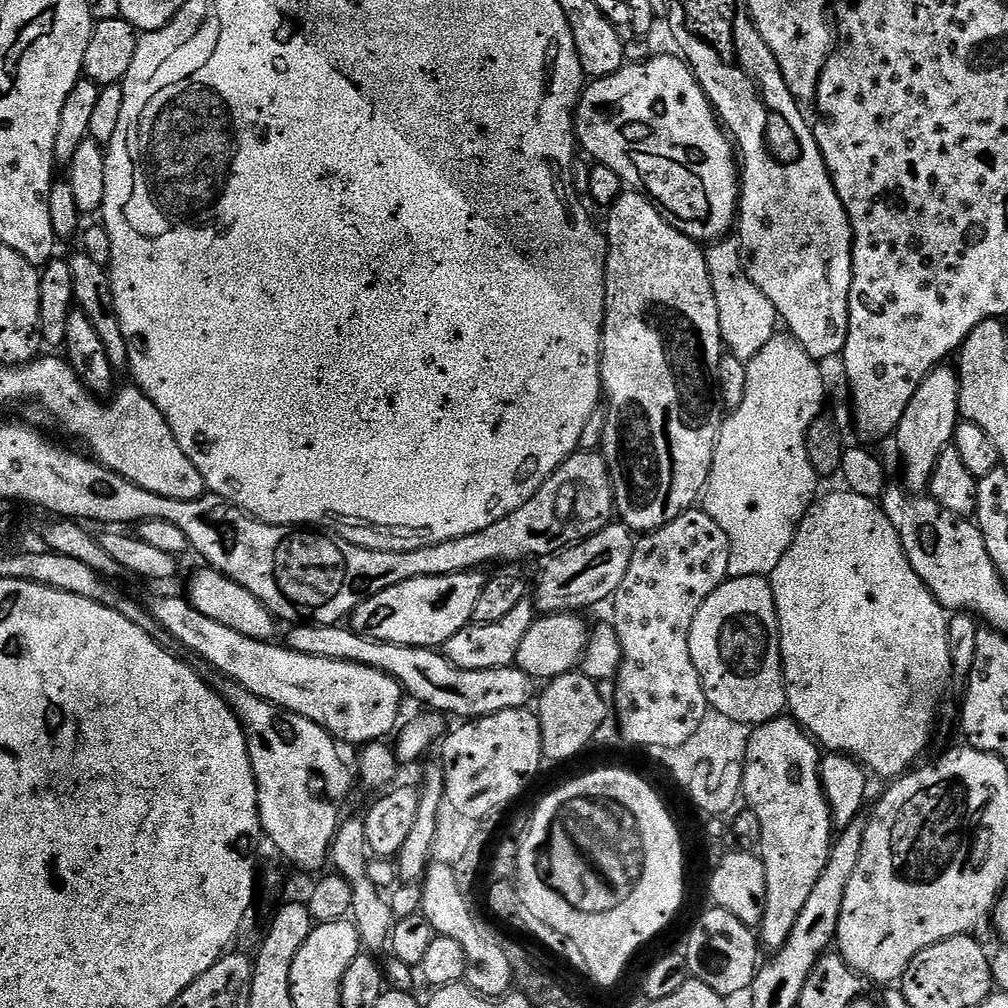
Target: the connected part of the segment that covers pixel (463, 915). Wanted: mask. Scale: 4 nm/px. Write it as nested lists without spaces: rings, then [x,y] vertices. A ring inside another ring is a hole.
[[[429,863],[422,887],[424,893],[420,912],[428,919],[430,926],[434,926],[437,936],[454,938],[454,942],[458,942],[458,946],[462,946],[462,951],[466,954],[468,961],[463,983],[480,996],[503,998],[509,995],[513,987],[510,958],[499,943],[496,945],[492,940],[484,940],[479,922],[472,917],[472,908],[468,905],[469,897],[464,896],[462,890],[458,890],[455,867],[451,863]]]

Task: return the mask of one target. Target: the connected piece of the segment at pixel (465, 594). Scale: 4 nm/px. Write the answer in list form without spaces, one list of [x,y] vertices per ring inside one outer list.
[[[480,570],[458,574],[442,574],[434,578],[410,578],[410,582],[398,582],[382,594],[374,594],[362,602],[350,617],[353,632],[387,644],[401,644],[411,648],[439,649],[458,630],[472,623],[474,606],[482,595],[486,576]]]

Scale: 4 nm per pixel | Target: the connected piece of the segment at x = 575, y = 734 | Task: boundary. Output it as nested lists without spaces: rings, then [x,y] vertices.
[[[573,670],[562,674],[558,678],[547,681],[543,685],[544,693],[540,696],[540,708],[538,715],[540,718],[540,729],[542,730],[542,750],[544,751],[544,760],[572,760],[587,744],[591,745],[595,738],[595,731],[598,730],[602,721],[600,707],[604,700],[600,697],[597,681],[586,678],[584,673],[579,670]]]

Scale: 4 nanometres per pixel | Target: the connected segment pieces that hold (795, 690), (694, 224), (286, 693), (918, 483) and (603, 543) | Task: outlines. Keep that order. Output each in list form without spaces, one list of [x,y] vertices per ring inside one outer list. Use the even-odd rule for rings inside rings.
[[[849,490],[841,491],[832,492],[829,496],[821,495],[813,503],[797,526],[786,554],[782,554],[782,562],[778,562],[770,577],[780,623],[780,665],[784,667],[787,711],[821,749],[851,756],[856,763],[864,765],[869,773],[877,772],[880,776],[888,776],[887,778],[899,778],[905,775],[917,763],[915,760],[927,750],[928,743],[932,740],[936,707],[944,696],[944,687],[947,686],[948,680],[953,679],[948,616],[945,608],[928,593],[928,588],[922,578],[918,578],[914,566],[910,566],[898,530],[892,525],[890,518],[886,518],[883,507],[870,497],[862,497],[861,494]]]
[[[679,55],[656,56],[653,60],[642,61],[641,64],[628,62],[614,74],[604,76],[600,80],[592,80],[585,87],[580,97],[574,119],[576,121],[576,139],[579,147],[583,151],[585,148],[593,156],[591,159],[595,163],[610,166],[610,170],[614,170],[614,174],[618,174],[620,181],[631,191],[640,192],[646,199],[652,201],[652,205],[662,214],[662,218],[666,218],[666,222],[670,222],[670,226],[674,226],[674,230],[686,234],[686,238],[697,242],[715,242],[725,234],[731,233],[728,232],[731,228],[733,231],[740,210],[740,182],[742,179],[741,173],[738,171],[737,161],[734,159],[734,144],[724,125],[720,123],[715,108],[708,100],[708,95],[701,90],[700,84],[696,80],[696,75],[692,73],[691,68]]]
[[[183,595],[180,596],[160,596],[153,604],[150,604],[152,616],[162,625],[165,630],[172,635],[173,641],[177,645],[181,644],[184,648],[189,648],[194,655],[200,660],[205,660],[212,668],[217,668],[223,679],[233,680],[236,684],[241,684],[246,690],[250,690],[250,694],[254,694],[258,698],[262,698],[271,704],[277,704],[279,708],[290,710],[294,714],[302,714],[306,718],[310,718],[310,722],[318,722],[327,732],[333,733],[337,741],[344,740],[362,740],[361,742],[383,741],[385,739],[384,732],[388,732],[392,728],[392,716],[396,716],[400,712],[400,696],[402,697],[402,689],[400,683],[392,676],[385,676],[382,670],[377,668],[367,668],[361,664],[354,662],[346,662],[345,660],[327,660],[326,658],[314,658],[310,654],[302,654],[301,652],[293,652],[287,646],[281,646],[279,643],[269,642],[267,640],[255,640],[254,638],[246,638],[246,634],[238,634],[238,630],[230,630],[230,626],[222,626],[222,622],[214,622],[214,618],[206,618],[206,614],[198,614],[198,610],[194,610],[194,606]]]
[[[948,362],[941,364],[925,378],[922,386],[918,386],[918,394],[910,398],[910,406],[906,406],[906,414],[902,414],[902,422],[898,422],[894,433],[900,464],[904,467],[903,483],[913,494],[923,493],[931,485],[934,466],[938,466],[942,450],[955,441],[956,430],[962,420],[960,377],[957,369],[950,365]]]
[[[613,522],[582,543],[557,552],[545,563],[548,565],[545,566],[540,581],[534,584],[534,607],[537,613],[576,614],[584,610],[580,608],[592,608],[603,600],[604,603],[611,601],[618,586],[622,586],[622,578],[626,578],[626,570],[630,570],[633,543],[633,533],[629,532],[623,524]]]

